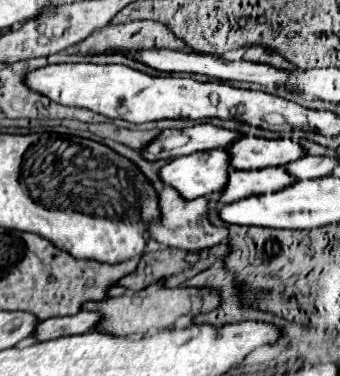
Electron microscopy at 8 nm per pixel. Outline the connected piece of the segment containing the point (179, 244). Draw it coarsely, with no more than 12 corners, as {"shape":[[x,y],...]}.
{"shape":[[160,192],[160,220],[148,238],[200,250],[228,230],[208,222],[208,200]]}

